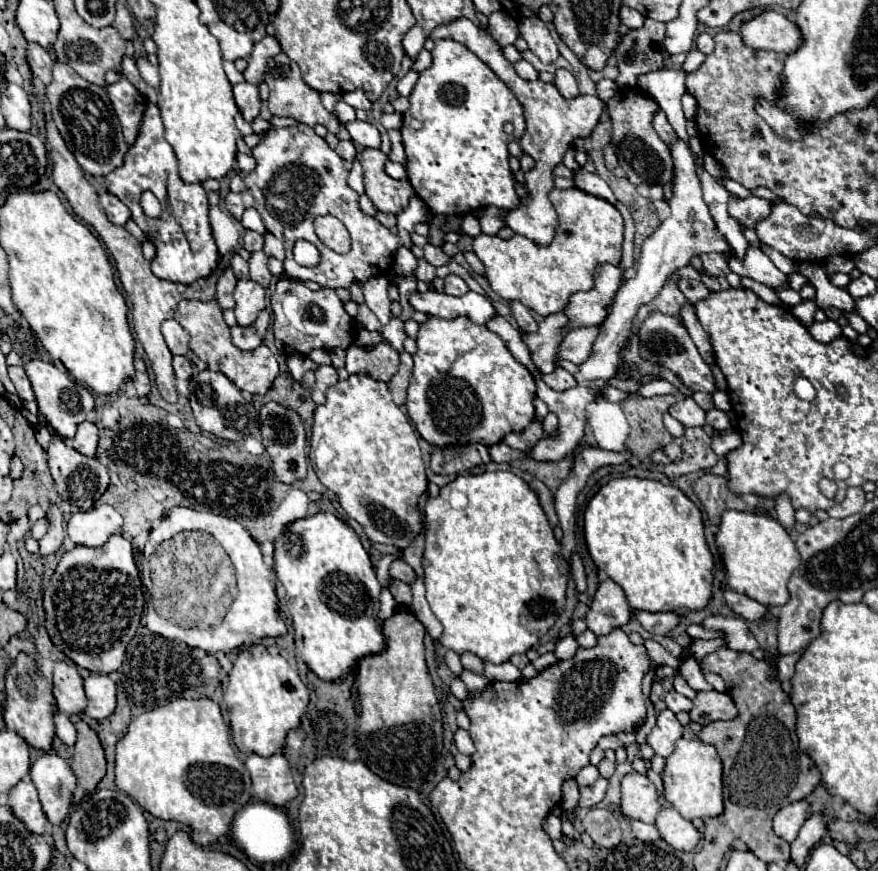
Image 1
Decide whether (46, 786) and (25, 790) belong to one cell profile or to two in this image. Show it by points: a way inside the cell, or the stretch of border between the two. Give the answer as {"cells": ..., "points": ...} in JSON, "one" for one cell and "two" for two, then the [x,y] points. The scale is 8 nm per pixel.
{"cells":"two","points":[[30,775],[33,784],[35,784],[35,788],[37,788],[38,797],[41,801],[43,812],[45,812],[45,816],[47,817],[50,826]]}

